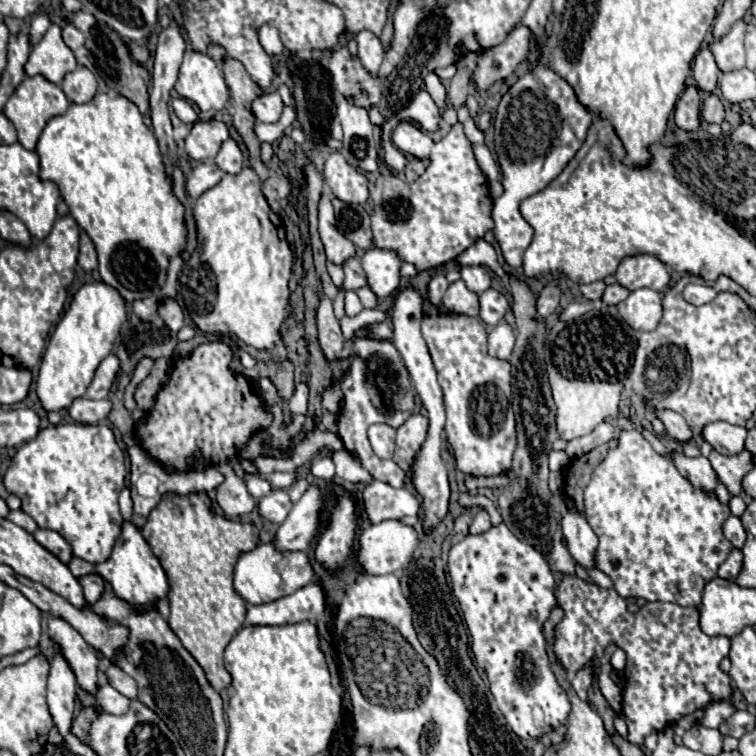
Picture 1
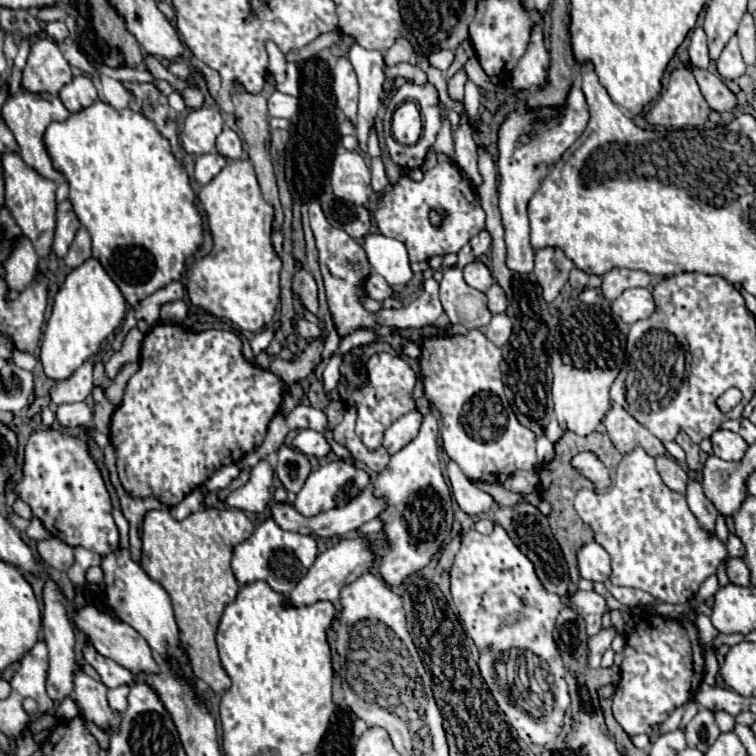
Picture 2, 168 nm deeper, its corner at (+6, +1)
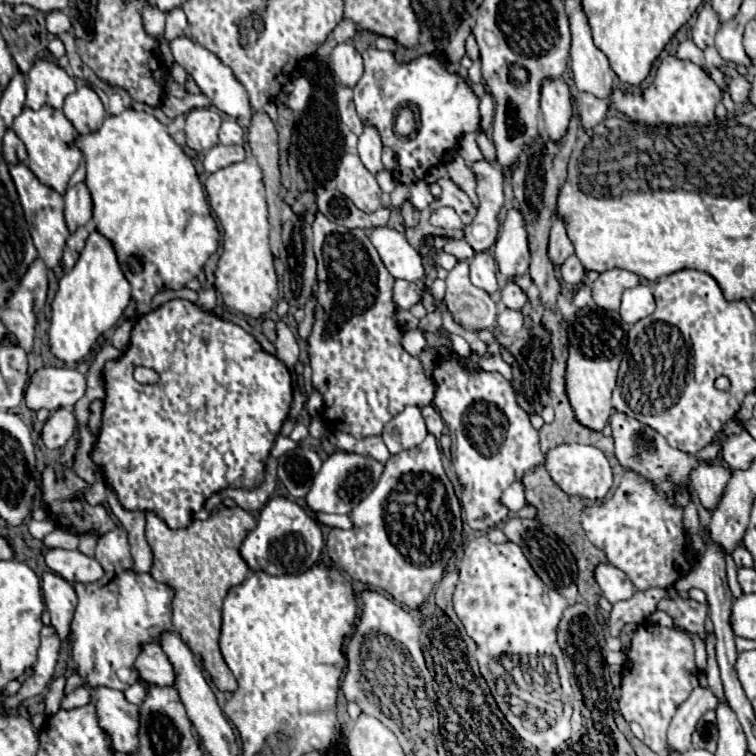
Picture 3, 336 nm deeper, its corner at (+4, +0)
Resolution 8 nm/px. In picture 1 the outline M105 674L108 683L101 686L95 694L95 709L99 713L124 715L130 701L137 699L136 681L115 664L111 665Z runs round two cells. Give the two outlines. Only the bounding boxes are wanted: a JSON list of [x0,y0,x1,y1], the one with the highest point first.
[[105,665,137,700],[95,684,130,715]]

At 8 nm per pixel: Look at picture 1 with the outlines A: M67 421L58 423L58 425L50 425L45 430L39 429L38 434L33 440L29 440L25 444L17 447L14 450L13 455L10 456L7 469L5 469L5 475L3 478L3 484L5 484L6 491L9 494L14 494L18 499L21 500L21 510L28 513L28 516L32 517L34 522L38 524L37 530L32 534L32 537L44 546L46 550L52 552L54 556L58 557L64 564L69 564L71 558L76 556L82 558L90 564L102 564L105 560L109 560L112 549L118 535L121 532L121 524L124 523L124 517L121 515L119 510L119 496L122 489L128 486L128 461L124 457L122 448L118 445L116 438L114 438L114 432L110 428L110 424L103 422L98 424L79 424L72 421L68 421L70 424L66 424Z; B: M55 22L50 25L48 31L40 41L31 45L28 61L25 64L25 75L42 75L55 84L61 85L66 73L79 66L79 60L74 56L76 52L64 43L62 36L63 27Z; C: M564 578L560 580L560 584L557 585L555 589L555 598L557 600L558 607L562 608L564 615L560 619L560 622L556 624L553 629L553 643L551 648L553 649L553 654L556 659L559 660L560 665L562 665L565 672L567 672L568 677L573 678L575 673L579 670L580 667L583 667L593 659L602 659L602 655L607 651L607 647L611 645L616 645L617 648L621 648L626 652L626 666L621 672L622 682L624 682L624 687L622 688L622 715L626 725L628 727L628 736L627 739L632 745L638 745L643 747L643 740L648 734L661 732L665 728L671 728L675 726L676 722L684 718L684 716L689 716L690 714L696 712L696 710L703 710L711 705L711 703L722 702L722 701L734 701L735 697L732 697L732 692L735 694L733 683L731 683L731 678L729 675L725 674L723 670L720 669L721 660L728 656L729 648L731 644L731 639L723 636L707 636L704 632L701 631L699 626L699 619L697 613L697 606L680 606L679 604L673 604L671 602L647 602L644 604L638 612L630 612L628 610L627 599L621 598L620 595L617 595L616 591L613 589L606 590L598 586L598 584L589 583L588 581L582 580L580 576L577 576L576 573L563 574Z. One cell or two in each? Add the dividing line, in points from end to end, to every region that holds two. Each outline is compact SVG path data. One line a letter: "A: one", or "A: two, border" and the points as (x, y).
A: two, border (38, 527), (55, 530), (67, 543), (73, 555)
B: one
C: one

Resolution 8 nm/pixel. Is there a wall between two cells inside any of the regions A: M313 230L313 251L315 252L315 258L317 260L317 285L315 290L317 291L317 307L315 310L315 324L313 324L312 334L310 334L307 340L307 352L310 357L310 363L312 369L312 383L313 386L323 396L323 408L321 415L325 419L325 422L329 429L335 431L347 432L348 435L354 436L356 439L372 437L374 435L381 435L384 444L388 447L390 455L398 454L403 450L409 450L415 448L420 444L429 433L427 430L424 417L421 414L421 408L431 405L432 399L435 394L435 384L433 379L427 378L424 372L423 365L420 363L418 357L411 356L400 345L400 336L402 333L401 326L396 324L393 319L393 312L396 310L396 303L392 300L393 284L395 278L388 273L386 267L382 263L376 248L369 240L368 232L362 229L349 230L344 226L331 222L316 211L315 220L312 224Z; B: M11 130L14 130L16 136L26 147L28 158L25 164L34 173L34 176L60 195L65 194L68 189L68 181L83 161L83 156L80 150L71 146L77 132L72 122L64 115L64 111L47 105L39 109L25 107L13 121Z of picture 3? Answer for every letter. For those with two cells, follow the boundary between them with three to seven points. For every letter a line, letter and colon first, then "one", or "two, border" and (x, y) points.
A: two, border (420, 409), (416, 405), (407, 405), (383, 426), (381, 434)
B: one

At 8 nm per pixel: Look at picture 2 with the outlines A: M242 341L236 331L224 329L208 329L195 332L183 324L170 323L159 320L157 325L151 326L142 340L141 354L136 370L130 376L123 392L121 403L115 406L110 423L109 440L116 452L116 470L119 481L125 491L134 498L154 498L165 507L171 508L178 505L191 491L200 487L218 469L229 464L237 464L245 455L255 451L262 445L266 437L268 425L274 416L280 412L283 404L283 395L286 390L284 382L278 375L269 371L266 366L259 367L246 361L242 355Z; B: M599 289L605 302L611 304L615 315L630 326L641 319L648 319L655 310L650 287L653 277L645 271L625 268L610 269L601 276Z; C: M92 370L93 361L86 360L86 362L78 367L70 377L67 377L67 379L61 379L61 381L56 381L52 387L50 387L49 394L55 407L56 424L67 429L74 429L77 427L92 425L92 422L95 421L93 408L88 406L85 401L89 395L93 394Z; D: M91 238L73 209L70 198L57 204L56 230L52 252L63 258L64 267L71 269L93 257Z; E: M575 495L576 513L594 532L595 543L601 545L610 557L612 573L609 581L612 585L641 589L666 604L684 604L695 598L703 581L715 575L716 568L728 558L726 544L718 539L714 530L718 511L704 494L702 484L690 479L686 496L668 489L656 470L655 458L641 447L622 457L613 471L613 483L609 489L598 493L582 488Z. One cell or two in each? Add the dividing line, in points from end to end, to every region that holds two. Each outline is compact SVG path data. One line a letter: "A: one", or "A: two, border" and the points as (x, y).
A: one
B: two, border (649, 288), (626, 288), (610, 303)
C: two, border (85, 401), (66, 402), (55, 407)
D: two, border (81, 226), (75, 232), (63, 257)
E: two, border (686, 496), (687, 505), (697, 524), (705, 533), (714, 534)

